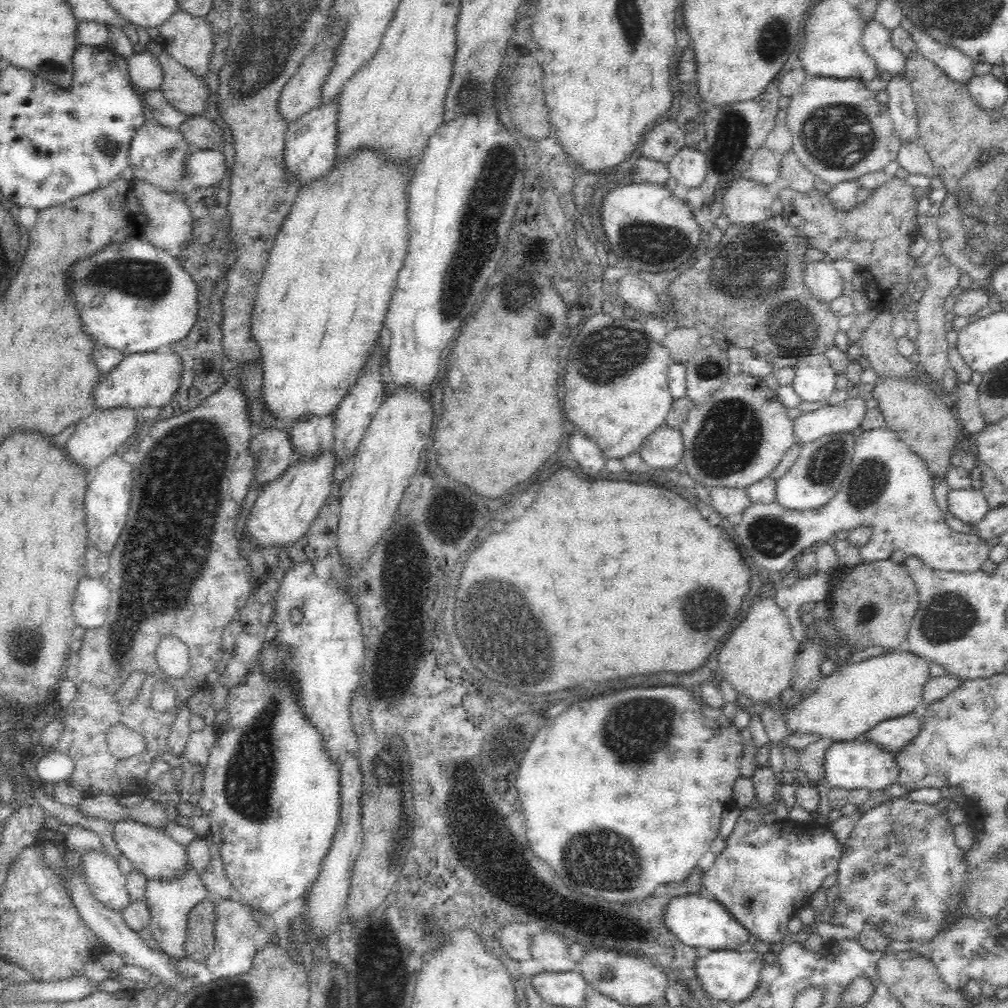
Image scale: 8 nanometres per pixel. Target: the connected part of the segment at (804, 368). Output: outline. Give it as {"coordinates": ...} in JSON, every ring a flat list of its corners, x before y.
{"coordinates":[[825,353,805,355,794,367,792,386,799,398,816,402,832,396,836,390,836,371]]}

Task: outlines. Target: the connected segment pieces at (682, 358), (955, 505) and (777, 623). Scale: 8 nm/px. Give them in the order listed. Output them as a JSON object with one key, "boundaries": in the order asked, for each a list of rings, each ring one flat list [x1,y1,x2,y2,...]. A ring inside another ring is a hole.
{"boundaries":[[[676,326,665,334,662,345,670,349,672,360,676,363,685,362,688,358,702,350,699,343,701,334,693,328]],[[970,488,949,489,948,512,971,527,978,524,991,509,981,490]],[[768,594,762,596,762,600,754,602,742,626,732,630,728,636,728,642,718,656,718,671,738,695,750,698,754,703,772,701,791,685,796,651,797,643,791,624,776,604,774,596]]]}

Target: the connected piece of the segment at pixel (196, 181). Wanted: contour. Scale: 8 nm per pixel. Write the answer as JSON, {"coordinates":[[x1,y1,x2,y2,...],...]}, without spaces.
{"coordinates":[[194,148,188,157,187,179,196,188,215,186,226,177,228,168,222,151]]}

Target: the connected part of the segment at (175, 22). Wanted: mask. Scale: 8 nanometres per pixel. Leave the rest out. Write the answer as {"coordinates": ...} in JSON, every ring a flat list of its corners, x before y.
{"coordinates":[[179,10,160,26,161,45,164,50,180,64,192,70,197,70,199,67,206,67,212,60,212,52,214,52,214,39,216,33,212,31,212,25,206,17,195,17,192,14]]}

